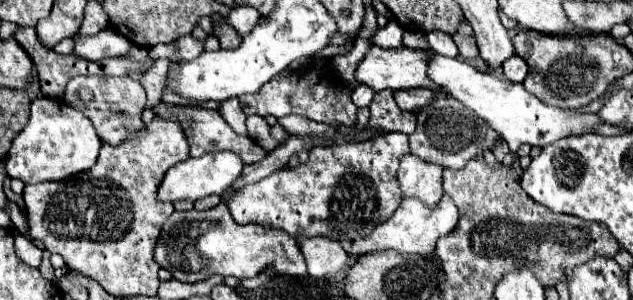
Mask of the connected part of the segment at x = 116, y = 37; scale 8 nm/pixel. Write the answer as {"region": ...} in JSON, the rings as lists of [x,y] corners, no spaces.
{"region":[[[104,28],[94,36],[74,36],[74,54],[86,60],[100,58],[124,58],[130,52],[132,44],[112,28]]]}

